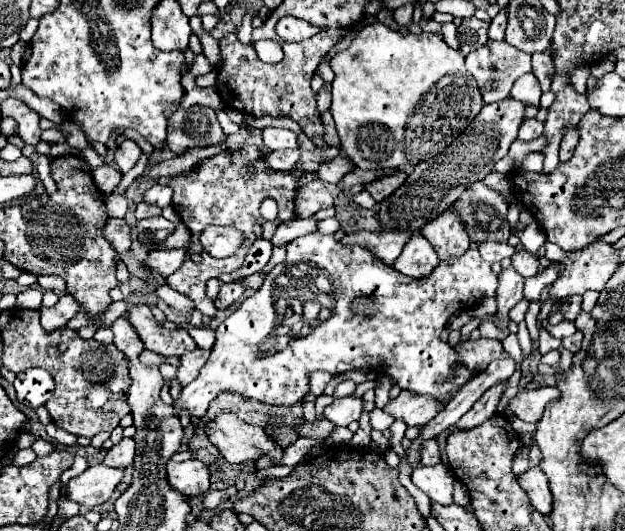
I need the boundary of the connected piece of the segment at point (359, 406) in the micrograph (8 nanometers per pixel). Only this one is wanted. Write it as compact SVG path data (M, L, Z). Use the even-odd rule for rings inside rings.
M351 394L339 400L333 400L333 404L329 404L323 414L335 426L349 426L349 422L359 420L361 412L363 412L363 398L357 398L355 394Z

